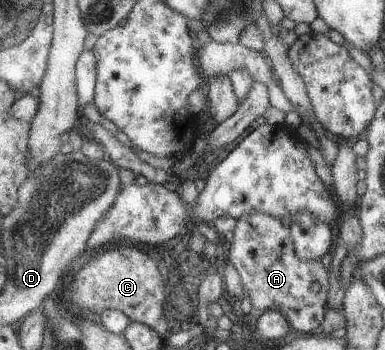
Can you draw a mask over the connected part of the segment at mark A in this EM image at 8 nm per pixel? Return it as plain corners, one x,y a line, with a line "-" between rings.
261,212
243,214
236,219
233,237
228,249
228,263
237,270
244,291
248,292
251,306
255,310
277,310
295,331
299,333
319,333
319,326
326,309
326,294
328,285
328,271
324,270
320,261
299,260
293,250
289,228
282,225
278,218

